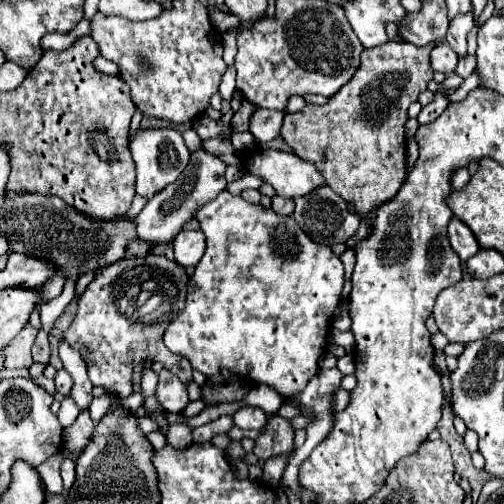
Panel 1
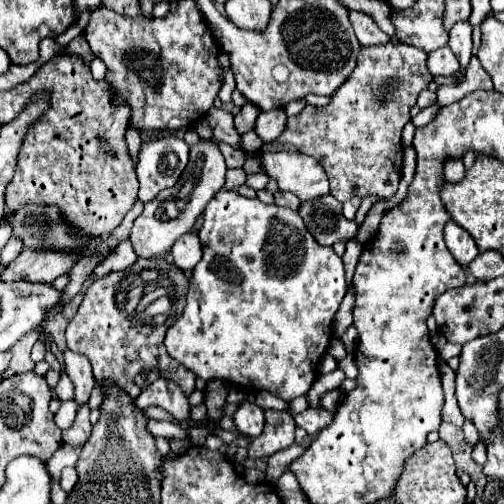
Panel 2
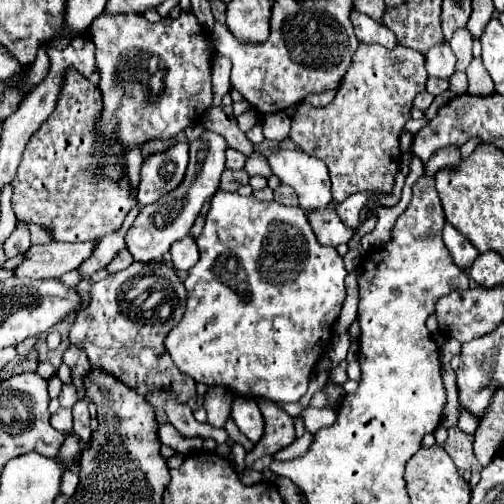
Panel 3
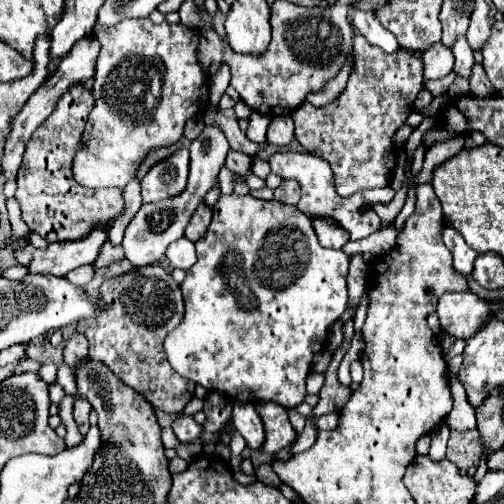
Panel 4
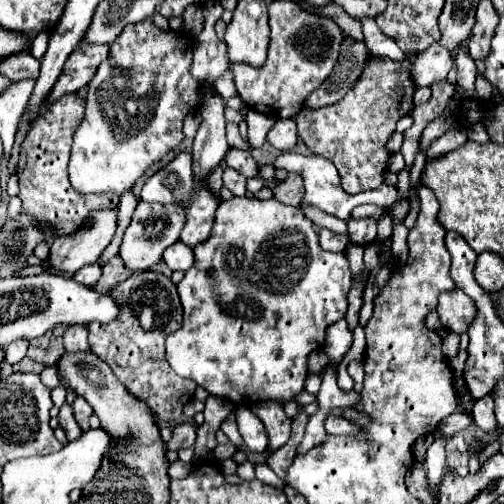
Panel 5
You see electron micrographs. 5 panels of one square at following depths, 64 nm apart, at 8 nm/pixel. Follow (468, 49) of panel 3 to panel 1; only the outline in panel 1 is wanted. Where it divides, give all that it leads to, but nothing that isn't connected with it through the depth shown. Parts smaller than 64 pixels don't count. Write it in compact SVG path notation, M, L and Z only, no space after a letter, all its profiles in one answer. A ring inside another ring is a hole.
M466 12L464 16L454 16L450 20L450 28L446 32L446 42L450 44L450 48L458 56L466 54L466 36L468 36L468 32L470 32L472 26L474 26L472 12Z

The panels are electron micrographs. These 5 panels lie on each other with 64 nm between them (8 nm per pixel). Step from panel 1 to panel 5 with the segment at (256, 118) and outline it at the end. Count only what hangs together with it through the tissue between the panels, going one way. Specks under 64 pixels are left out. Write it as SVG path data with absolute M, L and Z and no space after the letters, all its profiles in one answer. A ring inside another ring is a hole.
M292 118L288 120L276 120L276 124L272 126L272 130L268 132L268 142L286 152L286 150L292 150L296 146L296 140L298 140L298 134L296 134L296 122Z

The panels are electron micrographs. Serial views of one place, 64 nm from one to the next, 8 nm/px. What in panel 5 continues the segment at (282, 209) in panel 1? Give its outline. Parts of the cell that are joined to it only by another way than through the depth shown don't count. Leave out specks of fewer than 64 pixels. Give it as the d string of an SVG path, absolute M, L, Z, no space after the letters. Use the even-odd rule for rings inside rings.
M288 174L288 178L284 182L274 186L274 198L284 204L298 206L302 196L304 196L304 184L302 184L300 176L296 176L296 174Z

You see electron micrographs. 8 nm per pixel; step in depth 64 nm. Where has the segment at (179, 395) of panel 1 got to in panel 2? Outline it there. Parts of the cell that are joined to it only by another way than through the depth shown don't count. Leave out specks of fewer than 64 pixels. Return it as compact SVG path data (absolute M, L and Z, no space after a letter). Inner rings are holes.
M162 376L152 380L144 380L144 378L136 378L136 382L140 384L142 392L138 398L134 398L136 408L144 410L146 406L160 406L164 410L168 410L172 416L176 416L178 420L186 420L190 418L190 404L188 398L184 396L182 388L172 382L172 380L164 380Z

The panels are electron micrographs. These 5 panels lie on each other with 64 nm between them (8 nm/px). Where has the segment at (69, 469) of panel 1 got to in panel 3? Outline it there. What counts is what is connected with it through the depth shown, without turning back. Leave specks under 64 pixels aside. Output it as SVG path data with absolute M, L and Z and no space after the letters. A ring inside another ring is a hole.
M64 470L62 474L62 482L60 482L60 490L66 494L66 496L72 496L74 490L78 486L78 474L72 472L72 470Z

